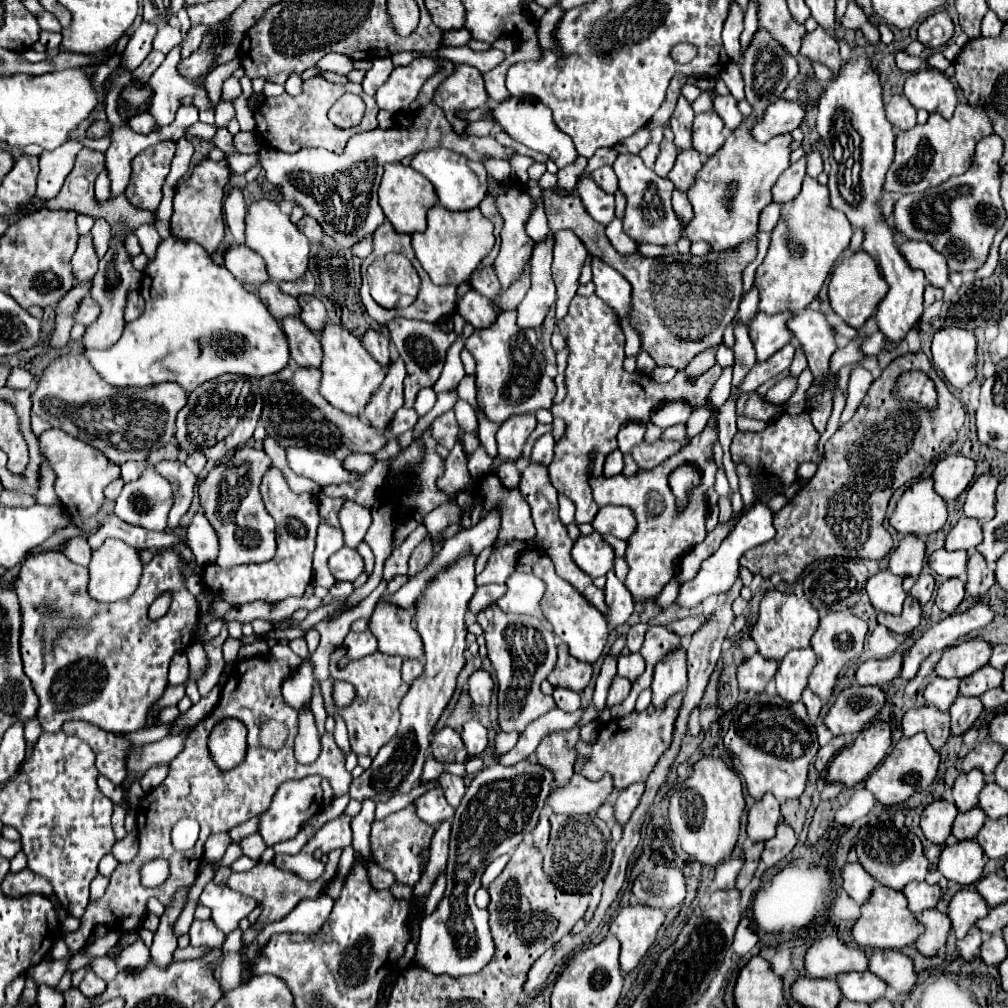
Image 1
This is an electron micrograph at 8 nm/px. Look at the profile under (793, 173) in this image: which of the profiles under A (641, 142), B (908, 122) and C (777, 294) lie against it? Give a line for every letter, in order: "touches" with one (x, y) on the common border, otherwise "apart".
A: apart
B: apart
C: touches (799, 192)

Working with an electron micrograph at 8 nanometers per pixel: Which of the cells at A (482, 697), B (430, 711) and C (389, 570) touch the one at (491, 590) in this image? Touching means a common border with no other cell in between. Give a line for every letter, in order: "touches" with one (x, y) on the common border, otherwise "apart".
A: apart
B: touches (471, 598)
C: apart

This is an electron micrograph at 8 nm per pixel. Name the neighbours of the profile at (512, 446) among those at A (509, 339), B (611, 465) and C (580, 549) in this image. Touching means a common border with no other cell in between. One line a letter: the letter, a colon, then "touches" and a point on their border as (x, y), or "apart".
A: touches (517, 414)
B: apart
C: apart

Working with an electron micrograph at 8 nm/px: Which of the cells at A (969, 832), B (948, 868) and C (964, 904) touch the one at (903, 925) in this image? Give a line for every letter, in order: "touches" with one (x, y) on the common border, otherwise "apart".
A: apart
B: apart
C: apart

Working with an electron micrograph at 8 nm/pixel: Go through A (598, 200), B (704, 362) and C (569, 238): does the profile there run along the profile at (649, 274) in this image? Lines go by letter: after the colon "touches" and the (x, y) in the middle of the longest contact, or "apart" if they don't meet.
A: touches (587, 211)
B: touches (697, 354)
C: touches (578, 236)

